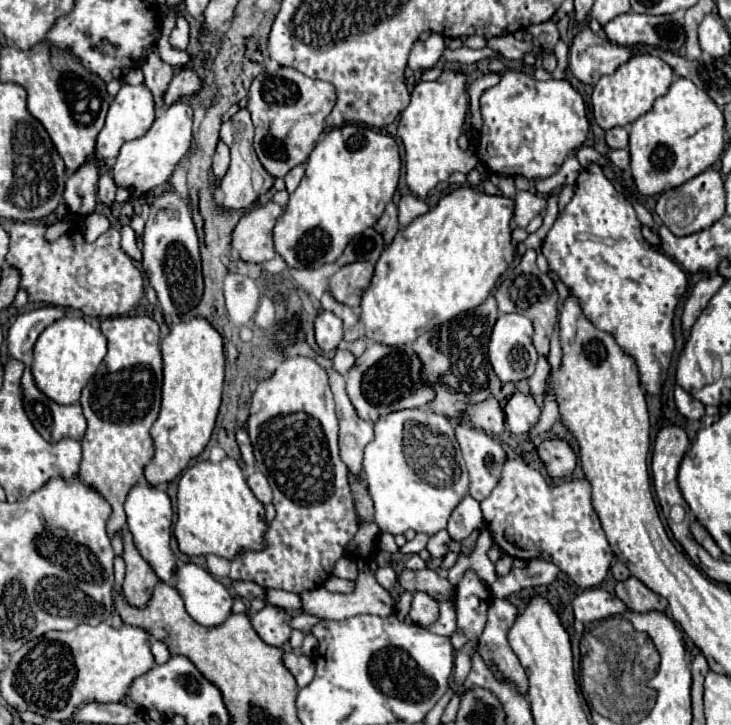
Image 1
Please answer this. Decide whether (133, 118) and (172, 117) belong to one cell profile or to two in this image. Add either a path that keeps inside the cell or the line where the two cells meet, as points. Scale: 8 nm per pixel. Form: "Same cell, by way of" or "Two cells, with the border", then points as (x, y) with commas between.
Two cells, with the border (112, 163), (117, 159), (123, 144), (141, 138), (141, 136), (144, 136), (149, 131), (158, 112)

